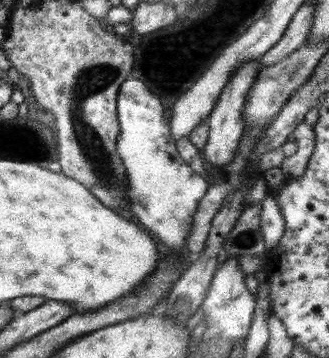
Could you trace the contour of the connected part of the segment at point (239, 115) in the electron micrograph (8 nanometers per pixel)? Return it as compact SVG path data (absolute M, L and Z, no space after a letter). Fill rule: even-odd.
M258 59L242 63L230 77L228 85L223 88L222 94L215 102L213 111L207 118L210 127L207 143L203 148L203 157L214 167L222 168L229 165L236 155L241 138L244 134L243 109L245 98L249 89L257 77L261 63Z

